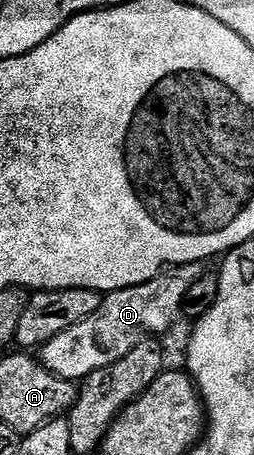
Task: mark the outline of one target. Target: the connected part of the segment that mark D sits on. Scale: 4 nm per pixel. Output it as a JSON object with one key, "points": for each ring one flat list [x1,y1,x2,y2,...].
{"points":[[198,262,185,266,171,267,152,278,146,284,138,284,134,288,122,288,113,294,103,295,98,312,94,316,86,316,86,320,78,320,74,328,66,328,66,332,58,332,54,340,39,347,38,357,44,367,54,372,67,382,79,383,90,376,90,372,98,372,98,368,106,368,118,360,122,360,138,343,146,338,161,336,181,317,184,309,184,297,194,284,206,273,205,267]]}

